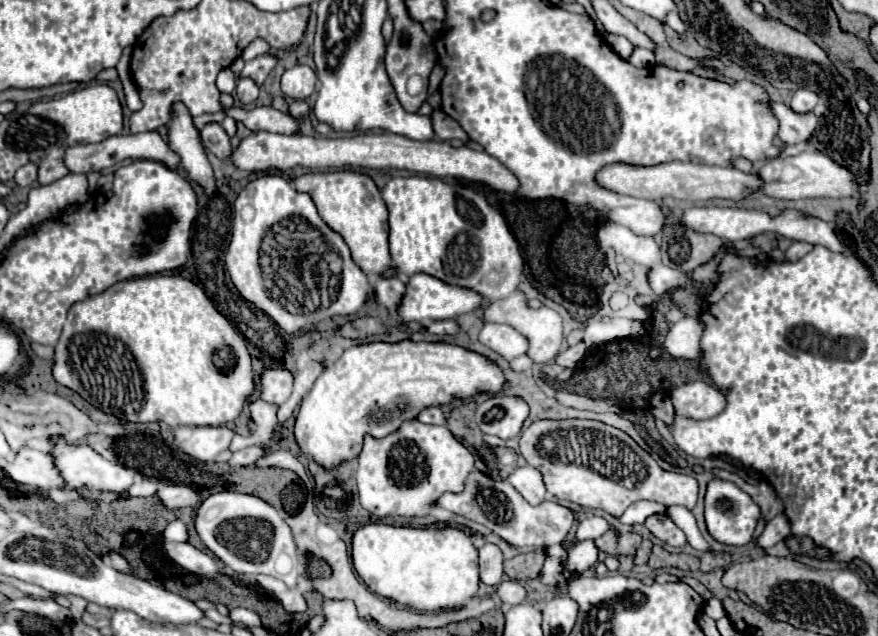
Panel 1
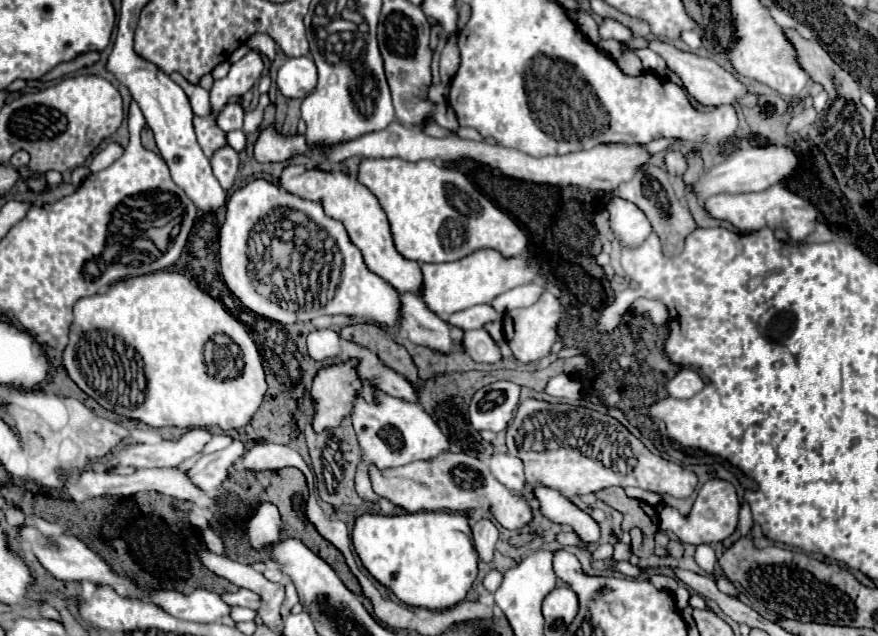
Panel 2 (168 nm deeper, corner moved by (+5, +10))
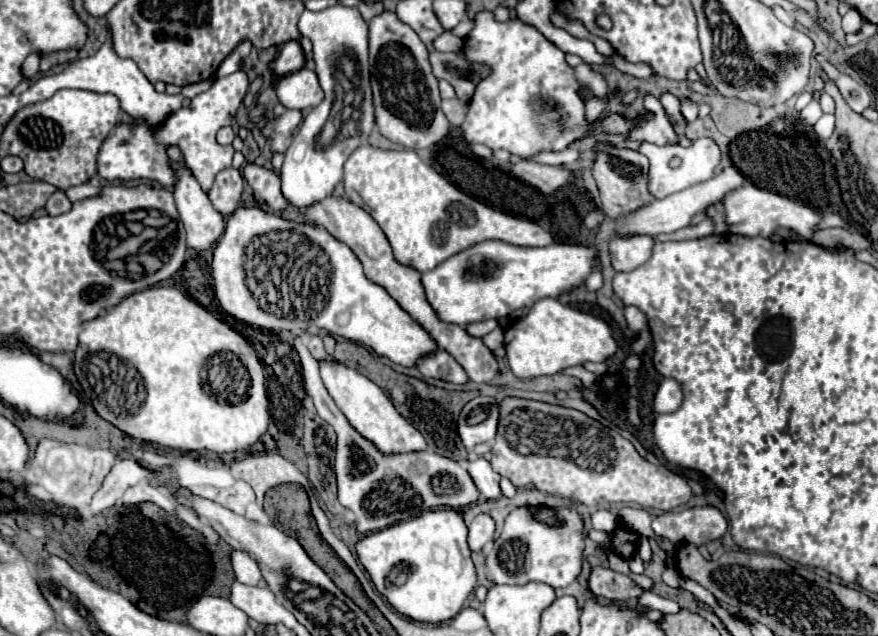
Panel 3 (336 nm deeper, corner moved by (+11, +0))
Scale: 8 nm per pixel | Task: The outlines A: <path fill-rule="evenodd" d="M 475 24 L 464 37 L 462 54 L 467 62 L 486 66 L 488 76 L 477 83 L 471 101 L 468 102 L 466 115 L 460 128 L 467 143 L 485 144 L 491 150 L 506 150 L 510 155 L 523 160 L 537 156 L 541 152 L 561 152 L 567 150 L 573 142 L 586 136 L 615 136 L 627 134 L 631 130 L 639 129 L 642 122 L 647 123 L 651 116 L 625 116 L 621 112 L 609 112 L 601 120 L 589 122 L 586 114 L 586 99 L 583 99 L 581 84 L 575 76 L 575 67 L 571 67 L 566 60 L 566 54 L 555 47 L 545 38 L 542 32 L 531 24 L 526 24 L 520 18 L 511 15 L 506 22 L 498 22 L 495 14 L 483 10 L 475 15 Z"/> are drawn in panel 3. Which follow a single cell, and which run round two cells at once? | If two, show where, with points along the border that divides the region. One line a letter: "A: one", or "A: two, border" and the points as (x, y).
A: one

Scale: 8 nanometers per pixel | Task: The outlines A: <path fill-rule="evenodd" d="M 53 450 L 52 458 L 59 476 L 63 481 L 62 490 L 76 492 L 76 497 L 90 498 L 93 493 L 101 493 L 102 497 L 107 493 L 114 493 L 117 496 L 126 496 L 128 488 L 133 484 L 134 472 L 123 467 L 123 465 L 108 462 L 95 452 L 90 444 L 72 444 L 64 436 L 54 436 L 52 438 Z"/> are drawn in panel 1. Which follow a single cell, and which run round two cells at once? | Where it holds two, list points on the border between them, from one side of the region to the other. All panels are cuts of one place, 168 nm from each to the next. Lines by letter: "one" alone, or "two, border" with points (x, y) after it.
A: one

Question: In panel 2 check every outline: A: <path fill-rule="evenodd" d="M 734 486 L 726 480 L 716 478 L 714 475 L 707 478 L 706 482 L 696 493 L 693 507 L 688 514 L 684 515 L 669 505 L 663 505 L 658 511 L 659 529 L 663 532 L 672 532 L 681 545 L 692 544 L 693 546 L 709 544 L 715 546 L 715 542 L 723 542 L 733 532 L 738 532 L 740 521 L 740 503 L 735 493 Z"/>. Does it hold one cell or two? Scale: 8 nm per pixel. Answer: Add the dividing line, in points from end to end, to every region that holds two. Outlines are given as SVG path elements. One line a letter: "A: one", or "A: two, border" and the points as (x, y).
A: one

